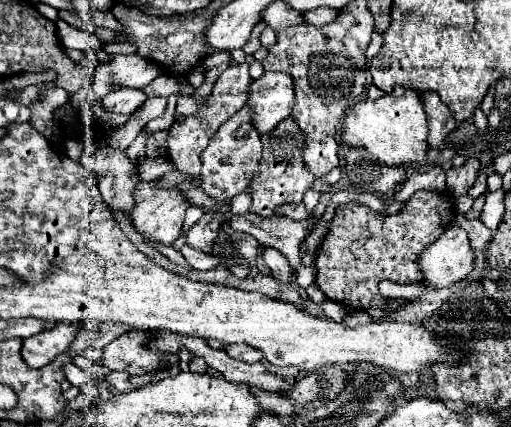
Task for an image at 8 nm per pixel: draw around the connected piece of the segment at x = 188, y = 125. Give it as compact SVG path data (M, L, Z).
M238 64L238 66L230 66L226 70L222 70L214 82L214 90L208 96L206 104L192 116L188 116L184 122L174 122L172 128L168 130L168 158L174 162L174 166L178 168L178 172L190 176L190 178L198 178L198 172L202 168L200 164L200 154L206 148L206 144L210 142L210 138L214 136L214 132L230 118L234 116L248 100L248 86L250 86L250 76L248 76L248 64Z

